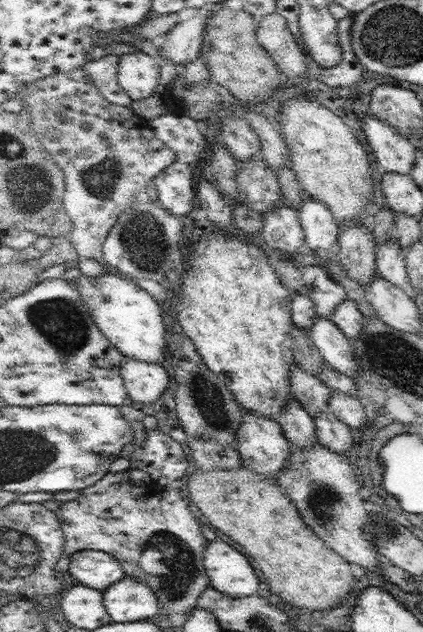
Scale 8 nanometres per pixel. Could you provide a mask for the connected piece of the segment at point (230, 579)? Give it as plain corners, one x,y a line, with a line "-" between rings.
210,542
206,568
212,576
212,586
230,598
253,597
261,588
259,574
249,558
227,542

